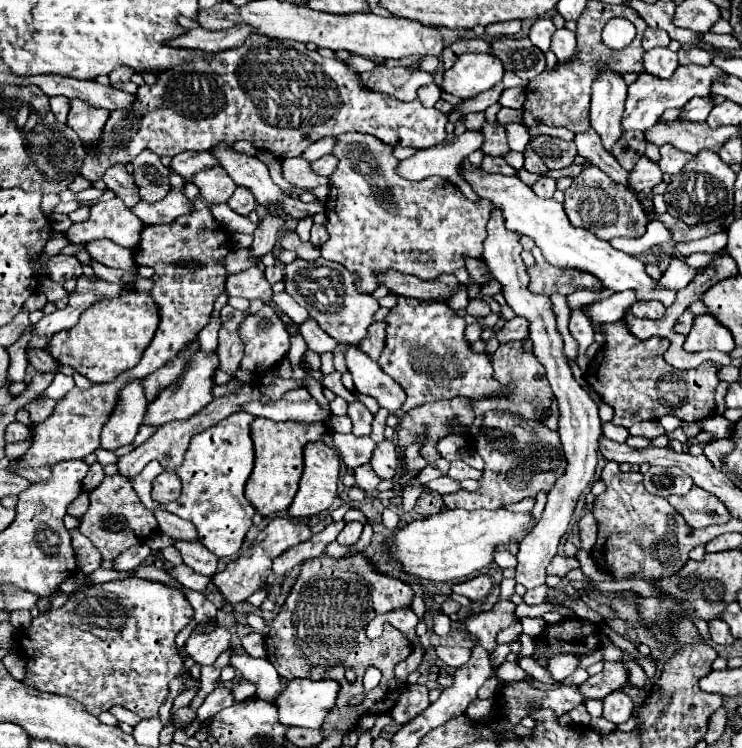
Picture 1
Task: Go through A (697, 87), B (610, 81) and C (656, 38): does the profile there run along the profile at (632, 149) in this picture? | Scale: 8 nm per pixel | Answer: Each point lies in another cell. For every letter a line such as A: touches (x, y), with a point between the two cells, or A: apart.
A: touches (634, 130)
B: touches (616, 141)
C: apart

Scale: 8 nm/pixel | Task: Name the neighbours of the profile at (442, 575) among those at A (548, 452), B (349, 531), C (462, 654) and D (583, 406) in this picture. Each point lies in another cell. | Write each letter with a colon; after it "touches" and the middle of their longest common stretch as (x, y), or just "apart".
A: touches (474, 509)
B: apart
C: apart
D: touches (528, 533)

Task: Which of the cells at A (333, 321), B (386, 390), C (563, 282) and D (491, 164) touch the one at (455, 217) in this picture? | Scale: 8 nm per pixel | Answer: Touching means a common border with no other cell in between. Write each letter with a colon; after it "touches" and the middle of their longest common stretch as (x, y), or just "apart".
A: touches (349, 271)
B: apart
C: apart
D: apart

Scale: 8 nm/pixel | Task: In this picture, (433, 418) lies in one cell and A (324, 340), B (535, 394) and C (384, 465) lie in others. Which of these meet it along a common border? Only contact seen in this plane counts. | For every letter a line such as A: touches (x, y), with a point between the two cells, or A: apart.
A: apart
B: touches (474, 417)
C: touches (397, 454)

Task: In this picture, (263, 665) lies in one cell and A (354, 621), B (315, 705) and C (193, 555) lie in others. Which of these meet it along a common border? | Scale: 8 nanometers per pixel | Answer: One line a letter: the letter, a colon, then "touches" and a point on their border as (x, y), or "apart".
A: touches (274, 666)
B: touches (279, 692)
C: apart

